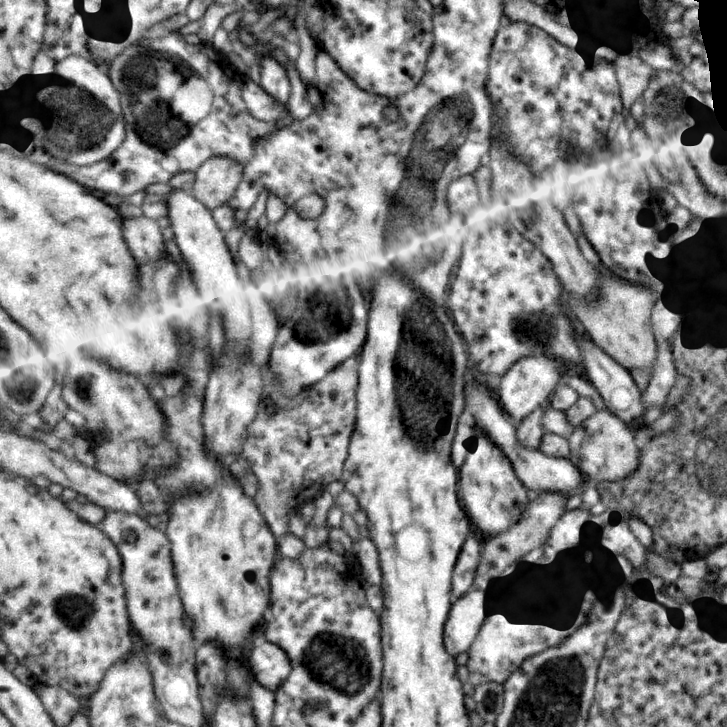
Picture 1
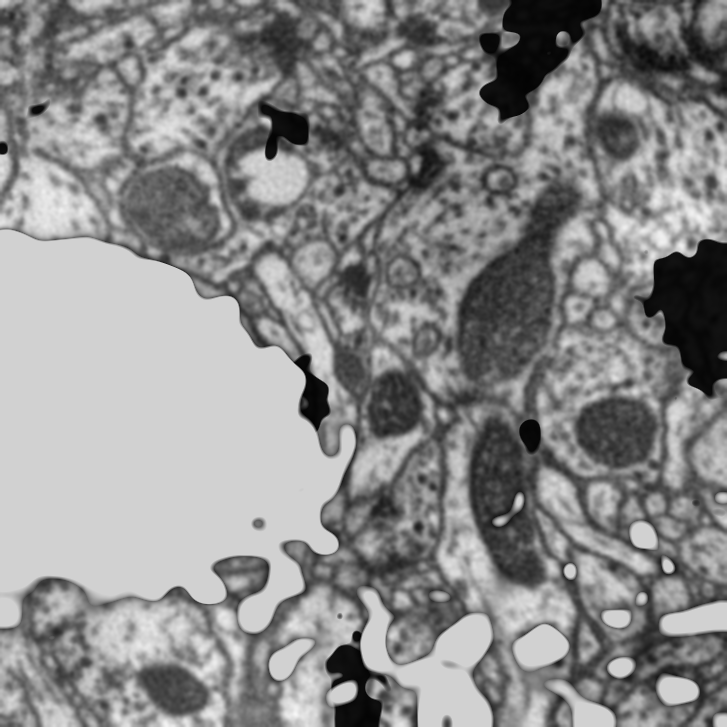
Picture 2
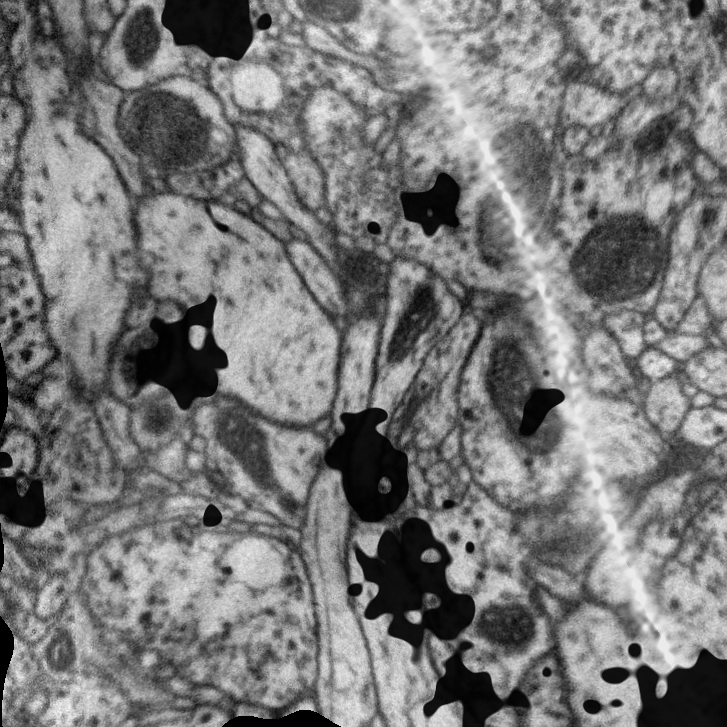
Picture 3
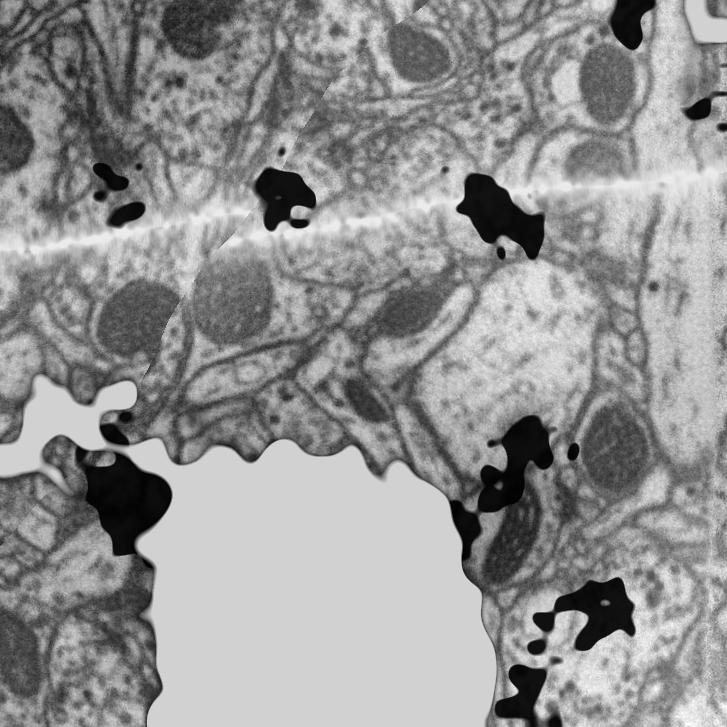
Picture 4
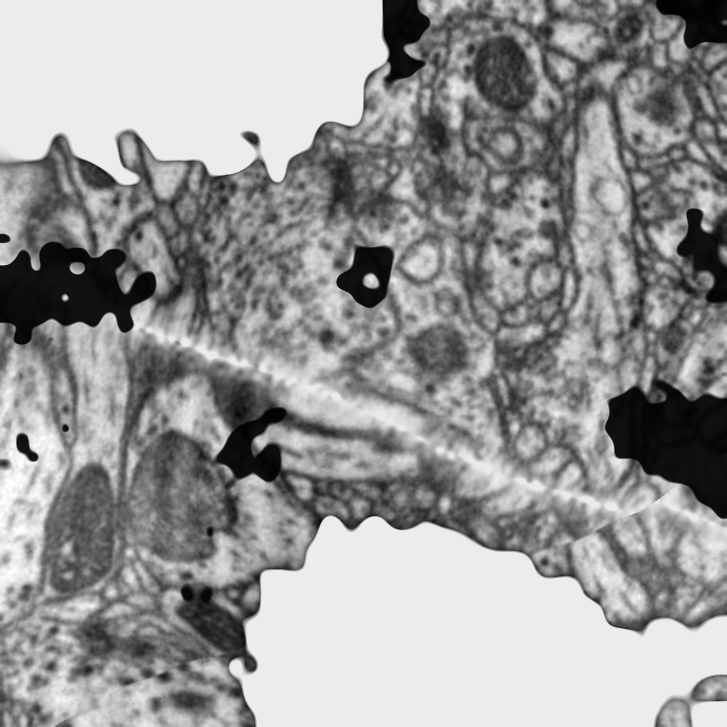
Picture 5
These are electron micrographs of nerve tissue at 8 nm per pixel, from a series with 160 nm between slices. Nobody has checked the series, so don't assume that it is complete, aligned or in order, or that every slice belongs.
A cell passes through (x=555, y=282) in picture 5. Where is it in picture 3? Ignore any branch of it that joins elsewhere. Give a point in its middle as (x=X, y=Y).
(x=583, y=103)

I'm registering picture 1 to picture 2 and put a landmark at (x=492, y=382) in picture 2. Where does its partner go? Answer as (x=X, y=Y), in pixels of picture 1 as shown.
(x=414, y=295)

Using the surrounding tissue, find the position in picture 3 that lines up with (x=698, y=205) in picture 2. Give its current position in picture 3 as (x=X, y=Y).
(x=678, y=7)

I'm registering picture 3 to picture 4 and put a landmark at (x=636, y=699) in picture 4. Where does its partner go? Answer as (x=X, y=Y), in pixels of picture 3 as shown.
(x=165, y=663)

